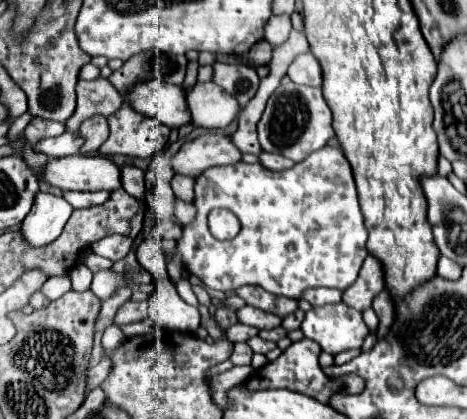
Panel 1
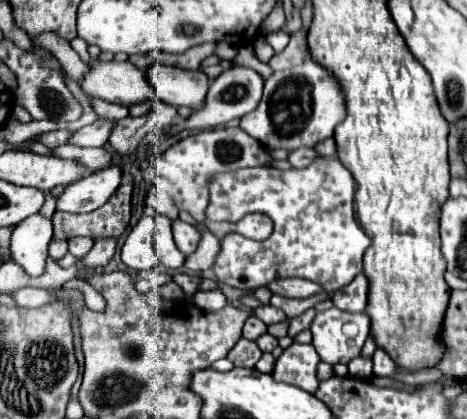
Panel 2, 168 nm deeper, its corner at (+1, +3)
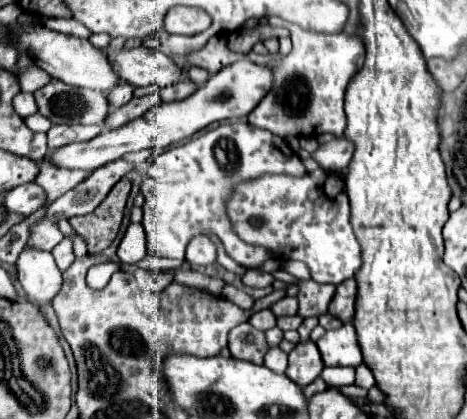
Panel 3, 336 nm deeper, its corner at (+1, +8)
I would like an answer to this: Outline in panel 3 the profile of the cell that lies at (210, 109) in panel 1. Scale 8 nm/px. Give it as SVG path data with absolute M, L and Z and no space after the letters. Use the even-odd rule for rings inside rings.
M132 48L132 50L108 50L110 60L116 66L118 76L132 86L150 86L158 84L160 88L172 86L182 80L184 72L170 60L164 52L150 48Z

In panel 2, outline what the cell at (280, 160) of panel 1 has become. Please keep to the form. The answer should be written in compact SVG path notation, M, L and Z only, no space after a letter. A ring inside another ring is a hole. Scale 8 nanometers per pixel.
M296 149L296 151L290 153L288 161L292 163L292 167L306 167L306 165L310 165L316 157L320 157L320 155L318 155L314 149Z

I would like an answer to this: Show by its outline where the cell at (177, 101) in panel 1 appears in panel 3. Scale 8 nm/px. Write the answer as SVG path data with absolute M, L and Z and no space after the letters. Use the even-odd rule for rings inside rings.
M14 24L18 30L18 48L28 52L42 70L46 70L52 78L62 80L64 84L76 86L76 88L92 88L100 92L110 92L118 84L122 84L120 76L114 72L114 64L110 64L110 58L106 56L106 50L100 50L92 46L88 40L72 38L60 32L54 32L46 26L28 26L20 28Z

